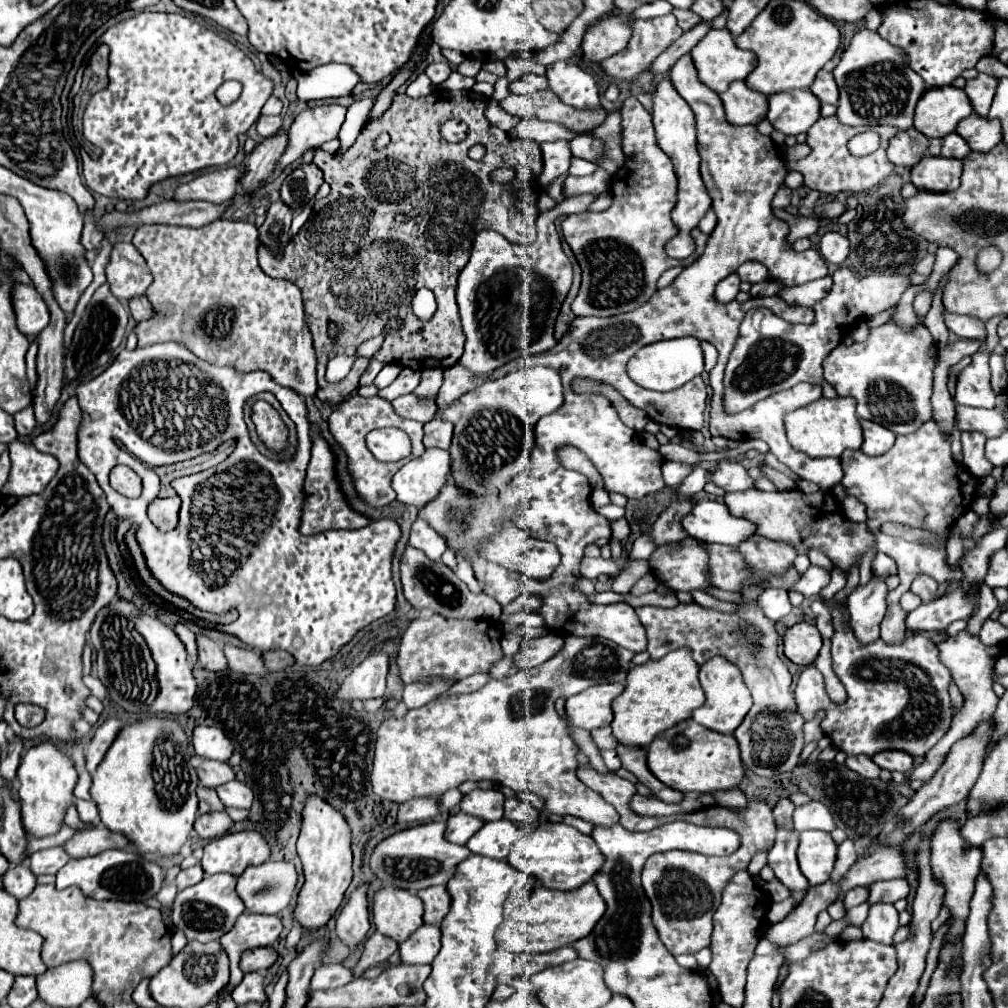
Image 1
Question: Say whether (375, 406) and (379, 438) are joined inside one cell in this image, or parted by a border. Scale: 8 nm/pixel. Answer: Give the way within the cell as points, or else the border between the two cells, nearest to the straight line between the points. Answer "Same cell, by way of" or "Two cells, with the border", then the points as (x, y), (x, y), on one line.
Two cells, with the border (407, 436), (407, 433), (405, 433), (405, 431), (403, 430), (400, 430), (399, 428), (378, 428), (371, 431), (366, 436)

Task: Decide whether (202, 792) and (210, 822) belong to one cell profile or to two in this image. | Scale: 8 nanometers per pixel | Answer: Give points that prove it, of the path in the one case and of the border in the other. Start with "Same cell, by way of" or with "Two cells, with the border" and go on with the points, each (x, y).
Two cells, with the border (198, 814), (221, 812), (225, 810)

